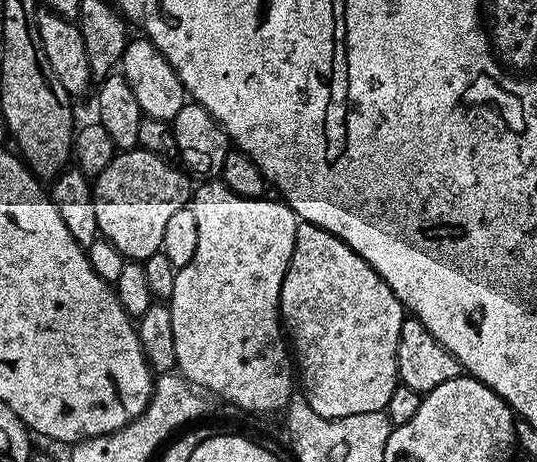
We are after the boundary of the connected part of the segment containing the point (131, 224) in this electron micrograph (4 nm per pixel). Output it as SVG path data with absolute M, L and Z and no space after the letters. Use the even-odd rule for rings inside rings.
M139 147L121 150L113 157L107 170L100 172L92 181L97 231L107 242L111 242L111 246L115 246L126 260L143 262L151 258L151 254L160 252L163 233L167 221L171 219L171 214L175 214L175 210L186 207L190 203L190 177L176 163L174 164L164 156L156 156Z

